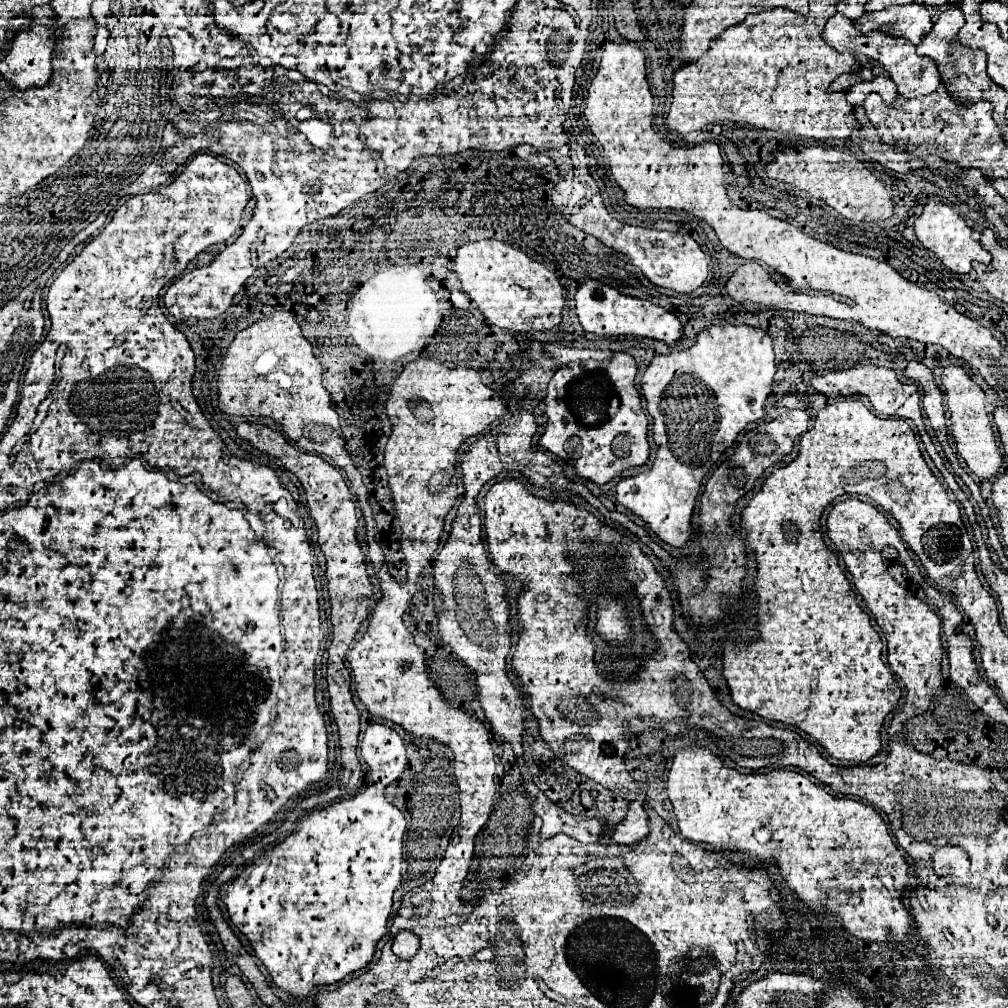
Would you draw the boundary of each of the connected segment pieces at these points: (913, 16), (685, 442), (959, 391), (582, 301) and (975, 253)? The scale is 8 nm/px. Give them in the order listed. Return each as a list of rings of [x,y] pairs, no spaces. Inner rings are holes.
[[[912,2],[906,6],[888,6],[880,12],[864,14],[854,22],[860,32],[882,30],[888,36],[908,38],[912,44],[920,44],[920,40],[932,30],[932,16],[924,4]]]
[[[712,324],[710,328],[706,330],[700,330],[696,334],[696,340],[694,344],[688,348],[688,350],[672,350],[668,354],[658,354],[652,358],[650,366],[646,368],[644,376],[642,376],[642,396],[646,398],[646,410],[648,414],[654,418],[654,424],[652,424],[652,438],[654,438],[654,444],[656,444],[656,458],[652,462],[652,466],[646,470],[646,472],[640,472],[636,476],[628,476],[628,478],[622,478],[618,484],[616,484],[616,498],[622,506],[626,506],[628,510],[632,510],[636,516],[640,516],[664,542],[672,544],[672,546],[682,546],[688,538],[690,538],[690,518],[692,518],[692,510],[694,510],[694,502],[696,502],[696,496],[698,496],[698,490],[700,490],[700,484],[704,480],[704,476],[712,470],[712,466],[716,464],[716,460],[724,454],[724,450],[736,440],[736,436],[746,428],[748,422],[754,422],[754,420],[760,420],[764,416],[764,402],[768,398],[768,394],[772,392],[770,388],[770,370],[774,368],[774,352],[772,352],[772,338],[762,330],[762,328],[754,328],[754,326],[748,326],[748,324]]]
[[[948,366],[942,372],[942,386],[946,392],[946,410],[950,422],[950,434],[954,436],[956,452],[964,458],[968,470],[984,480],[994,480],[1004,466],[1004,454],[1000,444],[996,442],[992,424],[988,420],[984,408],[984,392],[982,388],[964,372],[960,366]]]
[[[588,278],[580,282],[574,300],[576,300],[576,314],[582,328],[596,336],[632,334],[632,336],[656,338],[666,344],[672,344],[682,338],[682,324],[672,312],[652,304],[648,298],[634,298],[634,296],[622,294],[618,288],[612,288],[600,280]]]
[[[928,202],[924,206],[924,212],[920,214],[920,218],[914,222],[914,232],[918,236],[918,240],[928,248],[932,250],[950,270],[954,272],[970,272],[972,268],[972,262],[982,262],[982,264],[990,264],[992,256],[988,250],[982,248],[980,242],[976,242],[972,238],[972,230],[966,226],[966,222],[946,204],[942,202]]]

